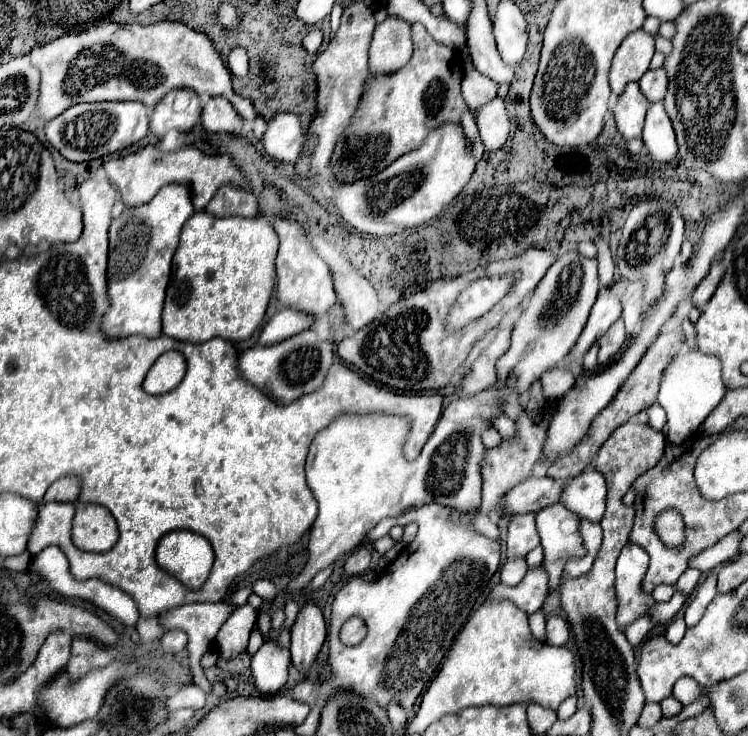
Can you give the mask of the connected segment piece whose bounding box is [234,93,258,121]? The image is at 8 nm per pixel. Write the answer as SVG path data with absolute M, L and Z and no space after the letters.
M234 93L234 109L238 111L240 117L246 115L248 121L250 121L250 115L258 115L256 109L254 109L254 105L252 105L252 101L250 101L250 99L244 99L244 97L240 97L240 95L236 95L236 93Z

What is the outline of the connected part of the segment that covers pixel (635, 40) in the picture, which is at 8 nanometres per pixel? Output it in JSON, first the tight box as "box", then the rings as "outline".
{"box":[610,29,654,95],"outline":[[[638,29],[630,33],[618,47],[612,69],[610,69],[610,89],[620,95],[630,81],[638,81],[650,65],[654,55],[654,35]]]}

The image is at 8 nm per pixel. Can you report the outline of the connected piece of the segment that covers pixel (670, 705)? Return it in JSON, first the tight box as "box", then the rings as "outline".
{"box":[660,697,682,717],"outline":[[[668,697],[668,699],[662,701],[660,705],[662,705],[662,715],[664,715],[664,717],[676,717],[676,715],[682,711],[682,705],[680,705],[674,697]]]}

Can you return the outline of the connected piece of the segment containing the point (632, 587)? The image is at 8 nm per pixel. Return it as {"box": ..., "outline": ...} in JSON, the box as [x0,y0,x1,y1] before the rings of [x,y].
{"box":[616,543,650,633],"outline":[[[636,543],[624,545],[616,561],[616,623],[622,633],[630,623],[650,611],[648,593],[642,591],[642,579],[646,575],[646,569],[646,551]]]}

